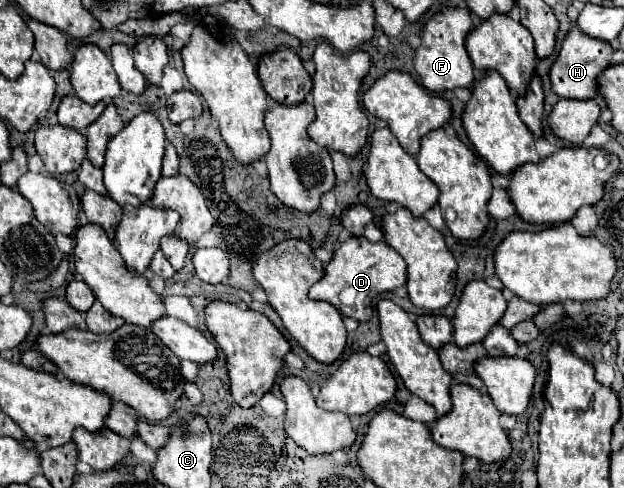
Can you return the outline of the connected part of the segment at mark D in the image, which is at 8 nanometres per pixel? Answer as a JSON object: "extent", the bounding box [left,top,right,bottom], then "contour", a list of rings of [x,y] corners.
{"extent":[310,236,406,322],"contour":[[[354,236],[342,242],[342,246],[334,252],[332,262],[324,270],[324,278],[310,288],[310,298],[330,302],[344,312],[344,316],[358,322],[368,322],[372,318],[374,300],[382,292],[392,292],[406,284],[406,262],[398,256],[398,252],[386,242],[374,244],[364,236]]]}

